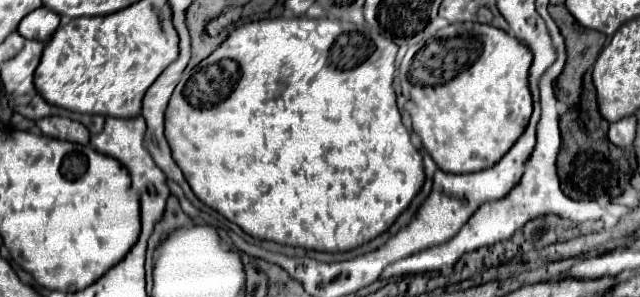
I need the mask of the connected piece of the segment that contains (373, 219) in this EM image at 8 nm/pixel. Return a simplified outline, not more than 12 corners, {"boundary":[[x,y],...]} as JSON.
{"boundary":[[241,25],[165,113],[197,199],[325,253],[425,183],[397,45]]}

